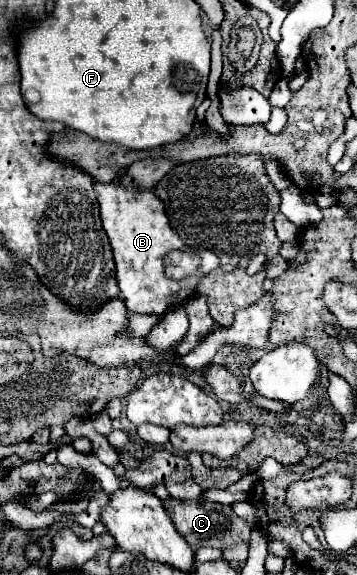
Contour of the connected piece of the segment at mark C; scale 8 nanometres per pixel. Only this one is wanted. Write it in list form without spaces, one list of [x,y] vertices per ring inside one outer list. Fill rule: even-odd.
[[[169,497],[163,501],[163,507],[169,513],[179,535],[183,535],[193,549],[199,549],[199,547],[227,549],[239,541],[251,539],[251,527],[247,525],[247,521],[237,517],[229,505],[221,505],[213,501],[187,501],[187,499]]]

